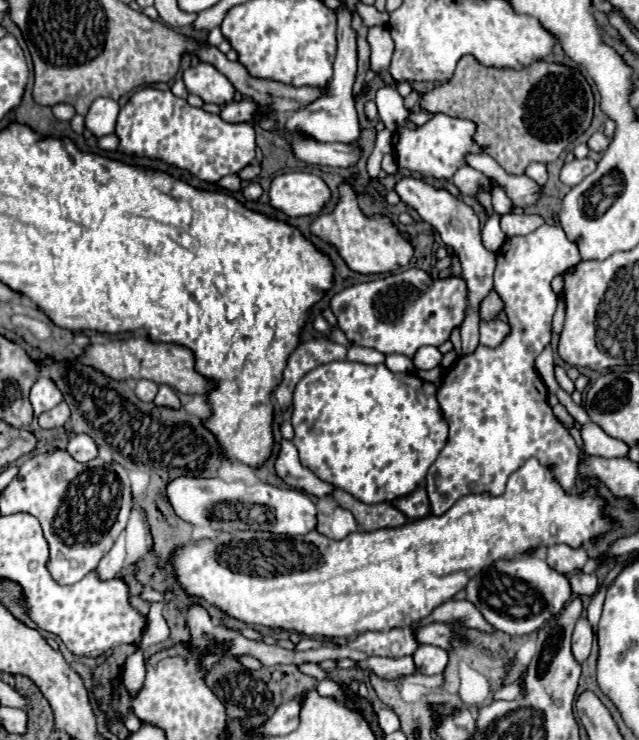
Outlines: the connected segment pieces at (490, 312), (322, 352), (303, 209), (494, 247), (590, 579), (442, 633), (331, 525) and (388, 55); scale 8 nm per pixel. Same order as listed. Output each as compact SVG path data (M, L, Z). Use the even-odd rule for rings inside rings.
M488 293L488 297L484 299L484 305L480 305L480 317L496 317L498 313L502 313L504 305L500 305L500 297L496 297L496 293Z
M326 337L300 343L296 351L290 355L286 369L282 373L282 381L274 391L280 409L286 409L292 403L292 389L308 371L312 371L318 365L332 363L332 361L344 361L344 359L346 359L346 347Z
M282 173L272 179L268 197L270 205L288 217L316 215L330 199L330 189L312 173Z
M490 215L482 227L482 245L492 253L496 253L500 249L500 245L504 243L502 229L500 229L500 217L502 215Z
M572 573L570 587L572 587L574 595L594 595L598 591L598 581L596 581L596 575Z
M428 623L428 625L422 625L414 631L414 639L418 643L436 645L436 647L442 647L442 649L450 649L452 637L454 637L454 633L446 623Z
M342 507L334 511L334 515L322 515L318 513L318 533L330 537L330 539L344 539L346 535L354 533L358 529L358 523L354 515Z
M374 26L368 29L368 45L370 45L370 69L382 77L382 81L390 87L396 85L396 81L390 75L390 61L394 53L394 43L386 26Z

